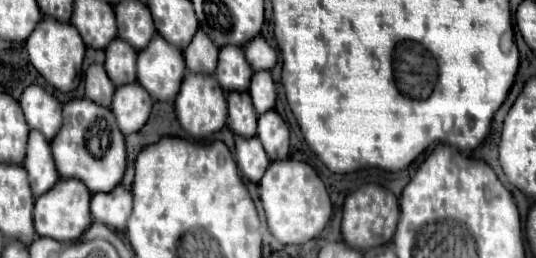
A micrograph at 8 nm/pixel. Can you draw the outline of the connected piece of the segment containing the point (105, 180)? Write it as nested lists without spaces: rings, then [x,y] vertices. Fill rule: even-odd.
[[[72,99],[64,105],[64,111],[62,111],[62,117],[64,117],[64,127],[60,129],[60,133],[54,137],[52,141],[52,155],[54,155],[54,163],[58,167],[58,175],[62,179],[80,179],[88,189],[90,193],[110,193],[114,187],[118,187],[122,183],[122,177],[124,177],[124,169],[126,169],[126,145],[124,145],[124,135],[120,133],[120,129],[116,127],[116,121],[114,121],[114,115],[110,113],[110,109],[104,109],[96,103],[90,103],[90,99]],[[106,115],[106,121],[110,127],[114,127],[114,141],[112,145],[106,149],[104,157],[102,159],[96,159],[88,149],[86,149],[86,131],[88,127],[98,119],[98,117],[104,117]]]

